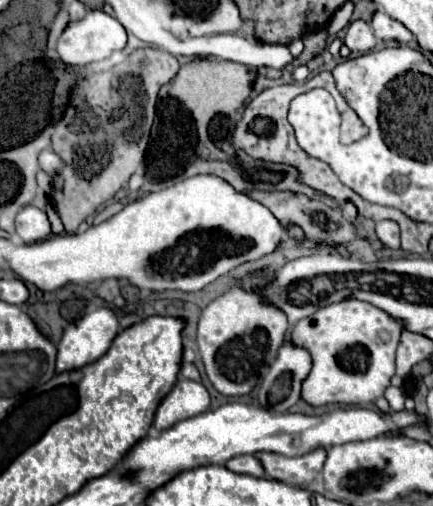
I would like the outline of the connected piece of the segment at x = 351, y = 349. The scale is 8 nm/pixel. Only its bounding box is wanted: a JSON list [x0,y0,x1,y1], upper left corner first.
[291,298,401,406]

